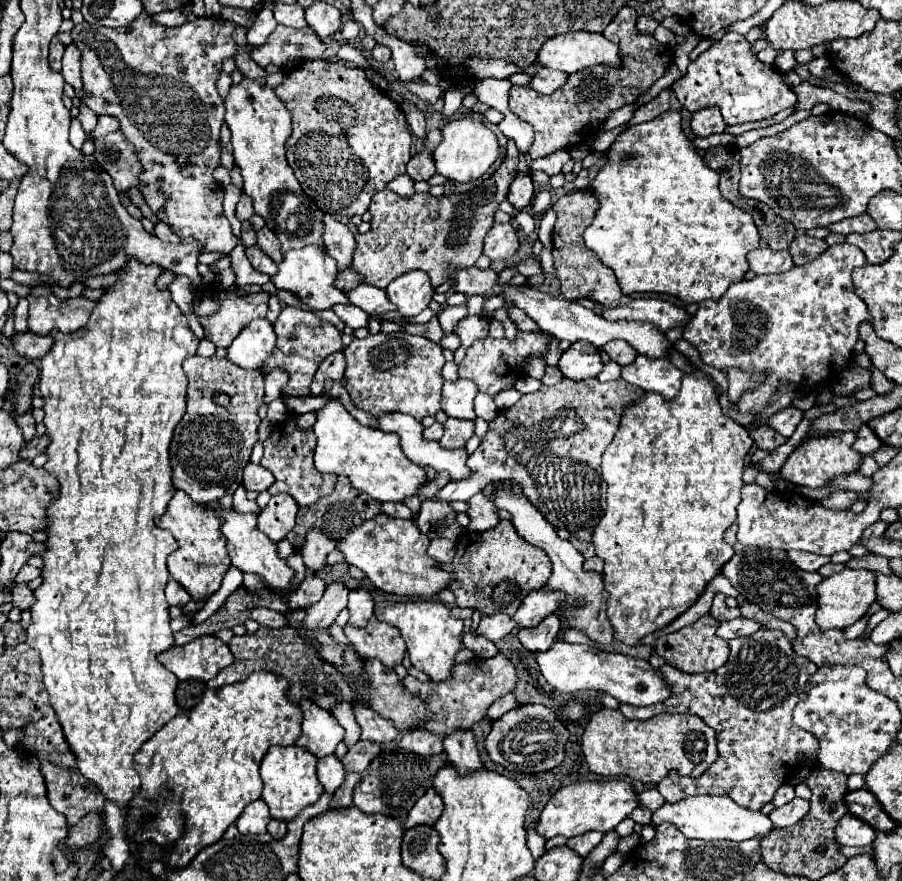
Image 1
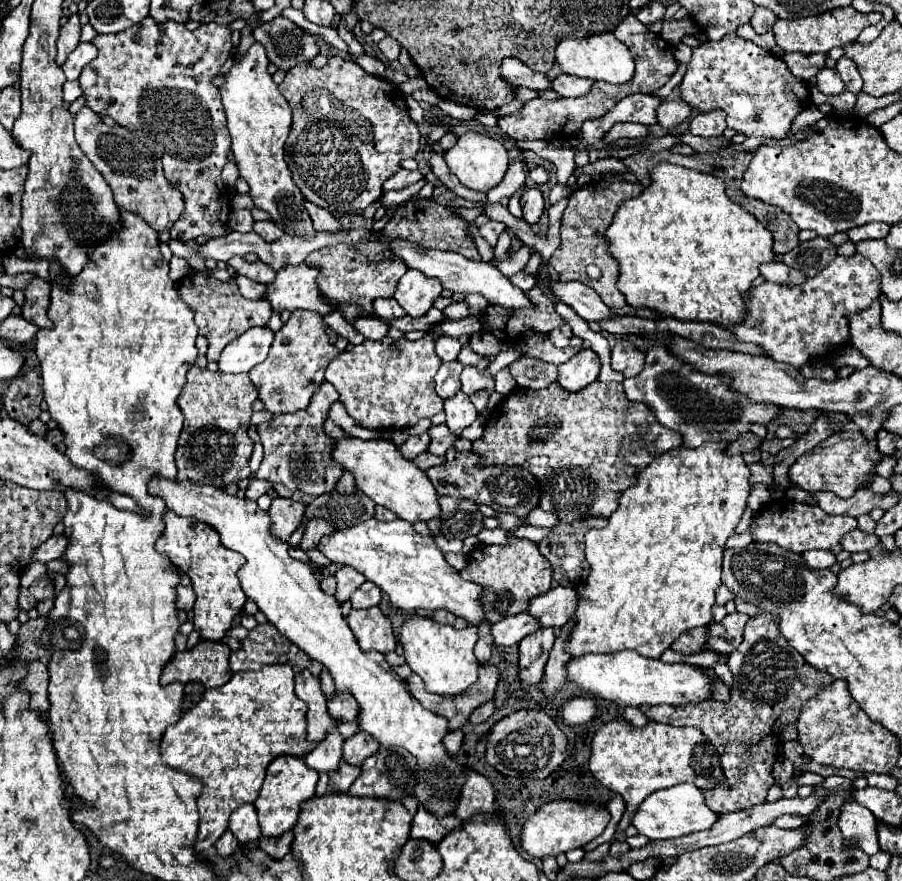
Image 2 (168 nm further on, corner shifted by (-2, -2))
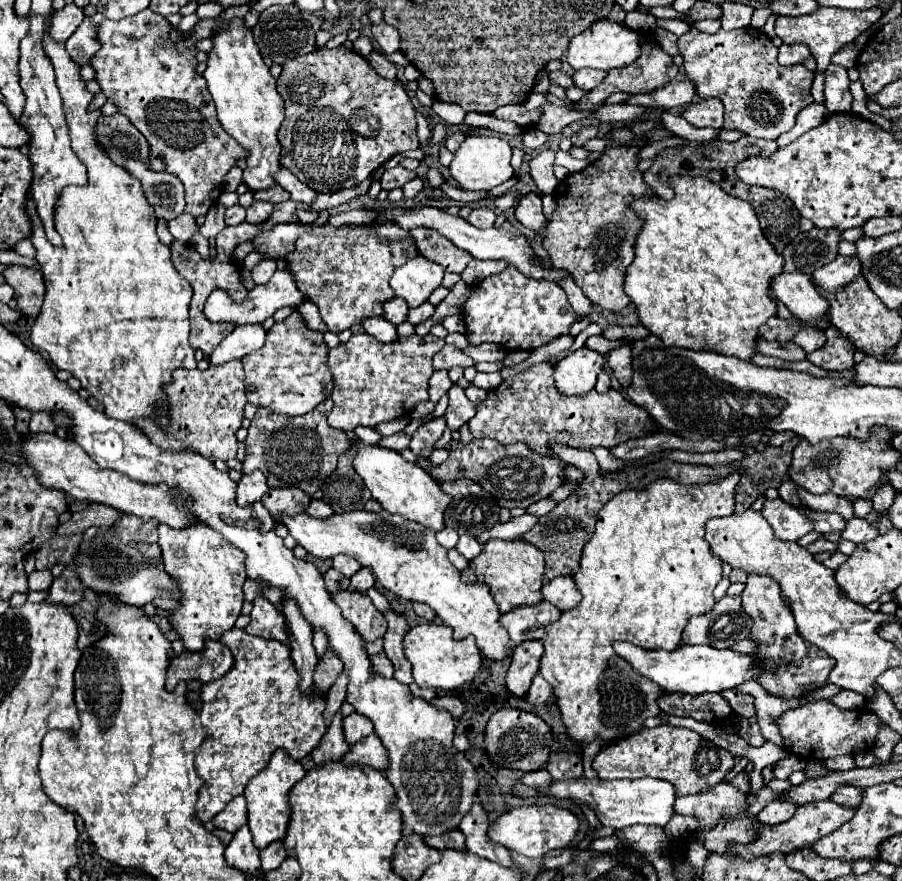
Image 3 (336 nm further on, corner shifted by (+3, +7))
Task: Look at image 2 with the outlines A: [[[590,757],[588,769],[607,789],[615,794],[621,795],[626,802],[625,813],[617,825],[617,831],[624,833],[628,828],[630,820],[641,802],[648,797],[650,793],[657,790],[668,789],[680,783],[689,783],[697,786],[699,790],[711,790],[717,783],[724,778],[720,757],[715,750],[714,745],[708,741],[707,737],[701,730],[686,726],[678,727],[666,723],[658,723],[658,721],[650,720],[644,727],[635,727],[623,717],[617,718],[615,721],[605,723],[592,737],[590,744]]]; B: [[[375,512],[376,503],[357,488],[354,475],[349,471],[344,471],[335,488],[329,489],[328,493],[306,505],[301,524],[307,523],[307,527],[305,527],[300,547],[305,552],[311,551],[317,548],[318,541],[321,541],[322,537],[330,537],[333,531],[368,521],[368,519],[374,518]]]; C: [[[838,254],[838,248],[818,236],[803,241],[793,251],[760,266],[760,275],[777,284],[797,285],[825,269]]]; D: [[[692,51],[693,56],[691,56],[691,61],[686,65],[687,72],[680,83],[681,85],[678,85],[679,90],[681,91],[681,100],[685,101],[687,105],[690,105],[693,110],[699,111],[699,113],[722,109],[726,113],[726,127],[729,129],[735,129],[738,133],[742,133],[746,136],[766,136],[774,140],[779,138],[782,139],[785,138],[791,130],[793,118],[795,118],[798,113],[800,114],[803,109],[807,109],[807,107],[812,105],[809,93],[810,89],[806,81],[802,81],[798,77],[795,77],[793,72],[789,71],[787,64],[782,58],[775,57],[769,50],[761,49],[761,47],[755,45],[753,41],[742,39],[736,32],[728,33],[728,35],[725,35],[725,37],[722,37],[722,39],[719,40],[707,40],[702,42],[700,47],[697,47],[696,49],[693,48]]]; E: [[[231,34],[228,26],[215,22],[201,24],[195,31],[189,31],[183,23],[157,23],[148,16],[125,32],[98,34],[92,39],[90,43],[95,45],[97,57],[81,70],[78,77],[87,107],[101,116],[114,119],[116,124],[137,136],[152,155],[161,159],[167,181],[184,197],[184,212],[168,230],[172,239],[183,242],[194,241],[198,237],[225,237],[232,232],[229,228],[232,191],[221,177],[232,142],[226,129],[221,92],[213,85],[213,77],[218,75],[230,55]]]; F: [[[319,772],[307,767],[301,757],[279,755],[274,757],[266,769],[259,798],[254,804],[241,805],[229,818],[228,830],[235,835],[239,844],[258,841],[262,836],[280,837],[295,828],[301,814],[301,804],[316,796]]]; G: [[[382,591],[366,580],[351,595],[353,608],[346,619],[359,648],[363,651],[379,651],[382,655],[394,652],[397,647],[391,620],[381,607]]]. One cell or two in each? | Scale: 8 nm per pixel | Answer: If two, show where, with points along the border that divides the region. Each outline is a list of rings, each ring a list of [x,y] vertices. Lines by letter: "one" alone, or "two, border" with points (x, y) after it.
A: one
B: two, border (306, 522), (311, 517), (322, 517), (330, 524), (333, 530)
C: two, border (781, 257), (788, 266), (797, 268), (806, 277)
D: one
E: one
F: two, border (254, 803), (257, 819), (262, 835)
G: two, border (380, 606), (366, 608), (352, 608)

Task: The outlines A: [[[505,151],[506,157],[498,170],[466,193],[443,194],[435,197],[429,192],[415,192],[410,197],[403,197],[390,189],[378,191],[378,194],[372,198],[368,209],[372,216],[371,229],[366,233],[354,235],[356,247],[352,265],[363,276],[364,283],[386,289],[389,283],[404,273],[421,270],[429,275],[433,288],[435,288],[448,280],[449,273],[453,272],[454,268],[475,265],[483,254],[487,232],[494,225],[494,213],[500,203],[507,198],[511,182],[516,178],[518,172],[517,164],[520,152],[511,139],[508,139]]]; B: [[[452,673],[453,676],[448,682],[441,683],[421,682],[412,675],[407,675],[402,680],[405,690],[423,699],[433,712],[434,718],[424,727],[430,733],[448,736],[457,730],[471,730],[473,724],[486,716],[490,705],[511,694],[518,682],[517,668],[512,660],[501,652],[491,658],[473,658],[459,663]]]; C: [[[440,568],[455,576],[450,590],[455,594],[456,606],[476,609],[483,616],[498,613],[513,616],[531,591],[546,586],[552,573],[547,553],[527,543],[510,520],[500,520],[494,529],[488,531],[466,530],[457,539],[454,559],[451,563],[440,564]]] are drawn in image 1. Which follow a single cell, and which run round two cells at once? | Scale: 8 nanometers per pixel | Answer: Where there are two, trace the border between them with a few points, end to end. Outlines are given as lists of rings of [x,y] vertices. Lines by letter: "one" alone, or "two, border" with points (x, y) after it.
A: one
B: one
C: one

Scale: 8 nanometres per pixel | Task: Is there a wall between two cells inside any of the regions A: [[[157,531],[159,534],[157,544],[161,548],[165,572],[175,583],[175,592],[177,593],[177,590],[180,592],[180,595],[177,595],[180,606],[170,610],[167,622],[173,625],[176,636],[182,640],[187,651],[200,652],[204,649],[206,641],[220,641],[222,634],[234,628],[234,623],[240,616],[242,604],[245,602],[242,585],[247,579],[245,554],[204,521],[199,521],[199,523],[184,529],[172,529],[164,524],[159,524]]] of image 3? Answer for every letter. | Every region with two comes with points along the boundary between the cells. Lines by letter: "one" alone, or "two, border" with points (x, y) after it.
A: one

